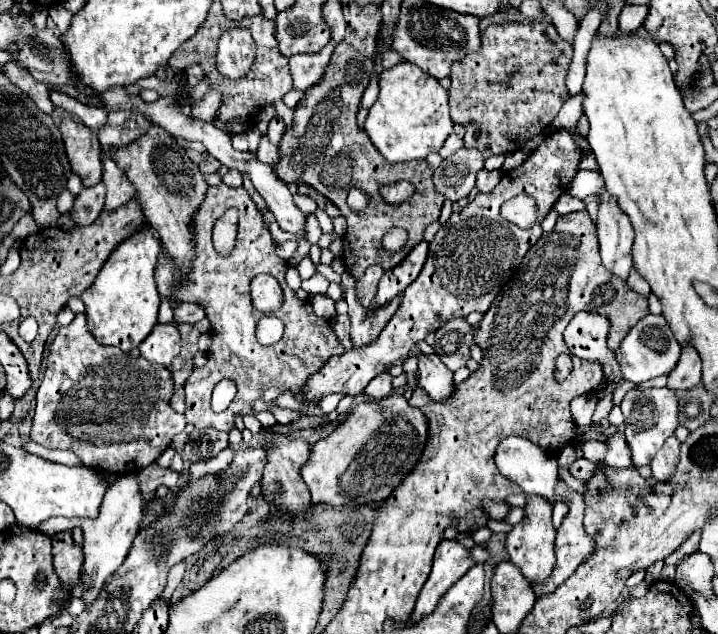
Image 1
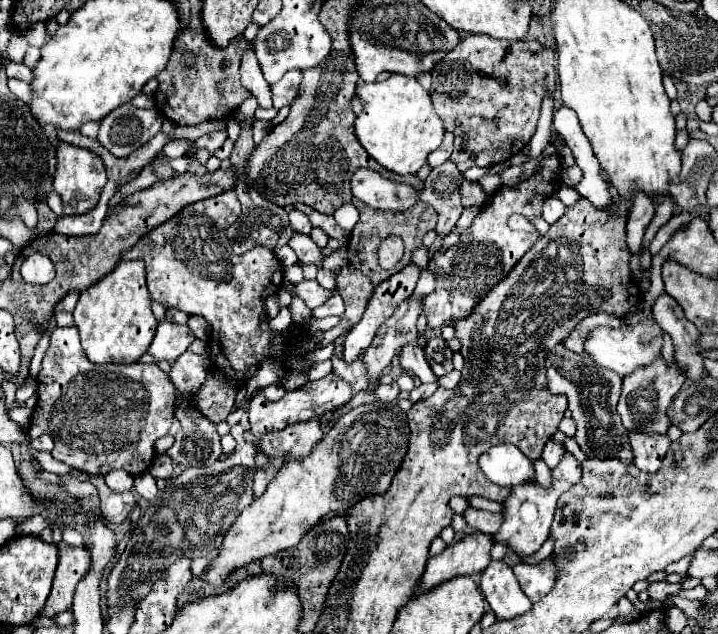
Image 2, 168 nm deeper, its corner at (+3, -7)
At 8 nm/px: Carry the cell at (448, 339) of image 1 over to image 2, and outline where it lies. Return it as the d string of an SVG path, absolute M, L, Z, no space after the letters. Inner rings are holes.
M442 335L432 337L426 345L426 359L438 377L442 377L454 369L452 355L454 355L454 351L446 345L446 339Z

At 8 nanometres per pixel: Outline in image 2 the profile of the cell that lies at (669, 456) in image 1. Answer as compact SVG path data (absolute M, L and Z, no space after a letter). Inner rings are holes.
M644 433L642 437L630 437L634 451L634 465L646 473L658 473L672 441L666 435Z

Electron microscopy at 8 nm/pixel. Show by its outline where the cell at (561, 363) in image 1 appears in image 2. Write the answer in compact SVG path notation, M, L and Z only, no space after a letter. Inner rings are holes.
M556 345L546 355L548 389L564 393L568 397L568 409L578 425L576 441L590 459L618 459L632 465L632 447L628 445L628 431L620 423L616 413L616 403L620 397L622 377L610 369L600 369L600 365L586 361L584 357L568 351L564 345Z

